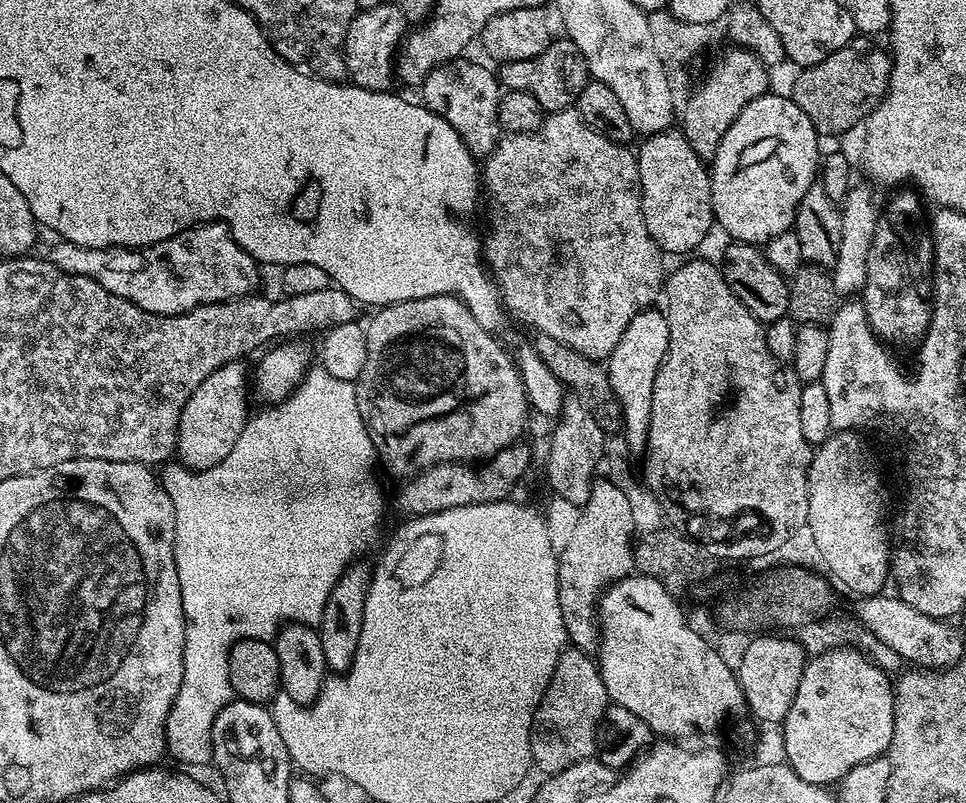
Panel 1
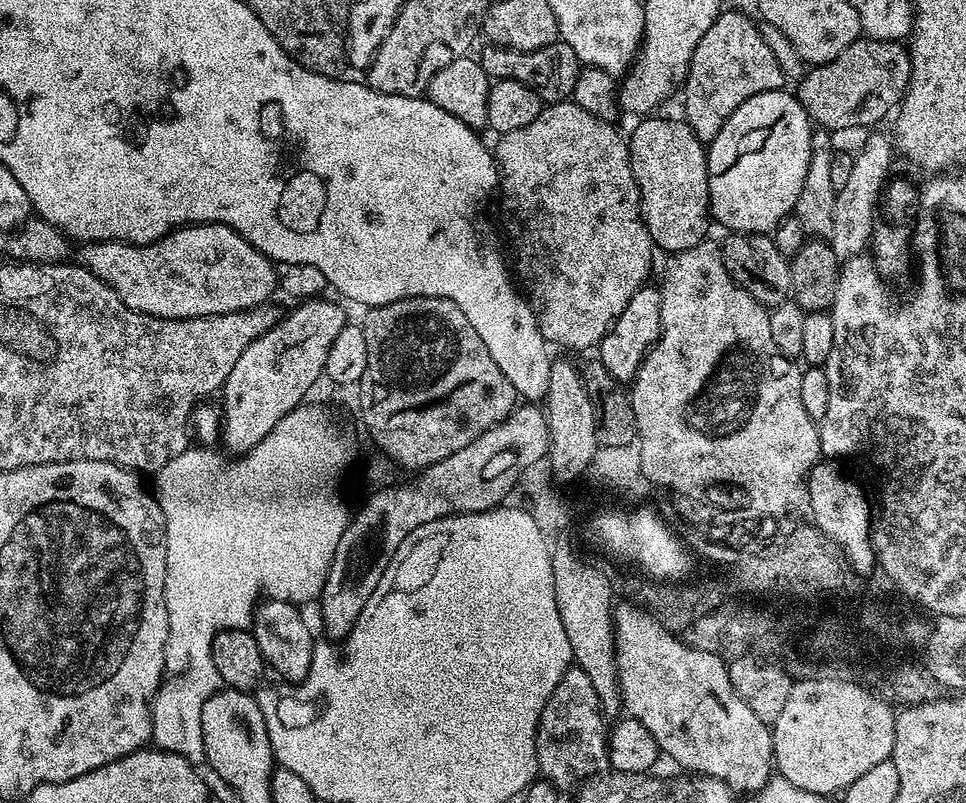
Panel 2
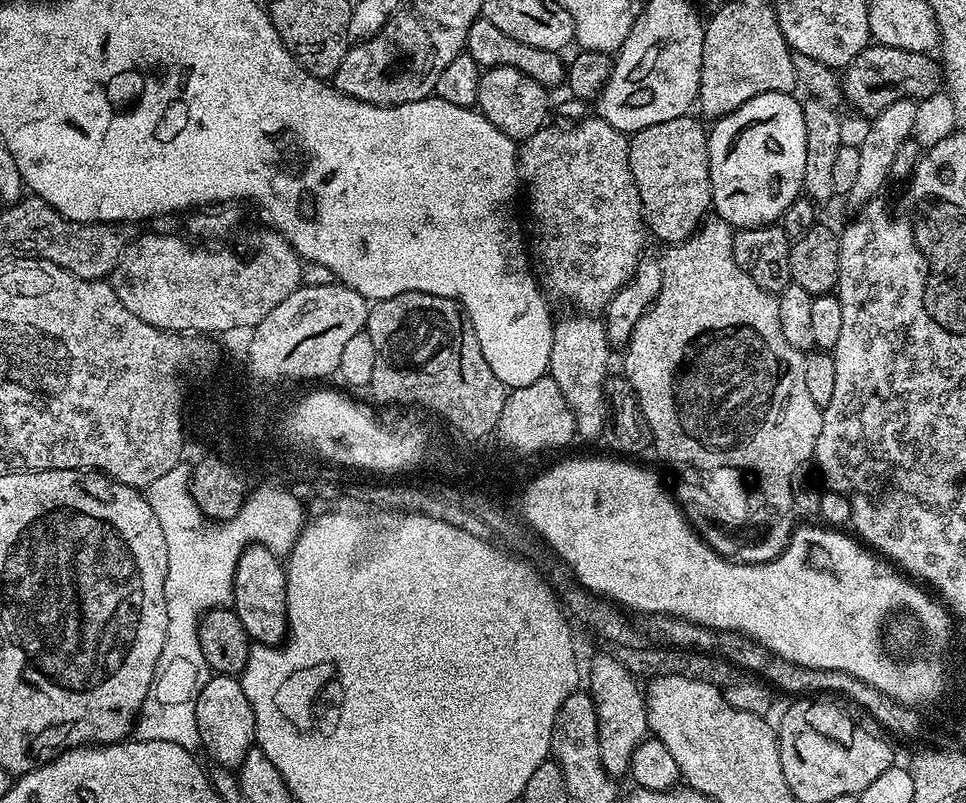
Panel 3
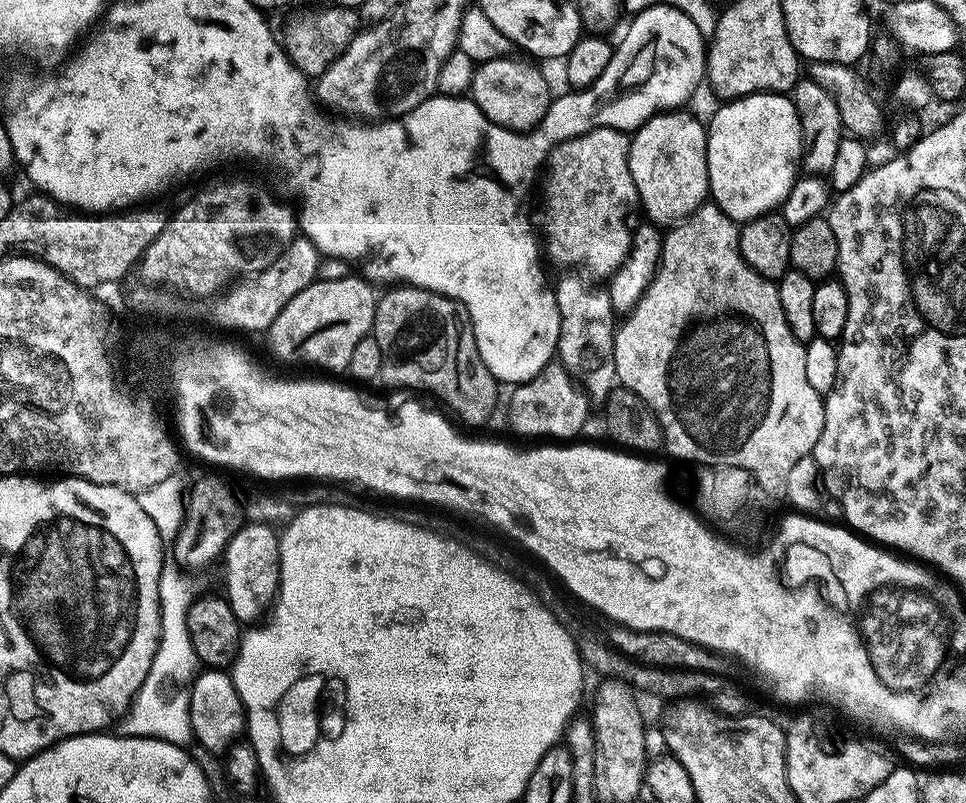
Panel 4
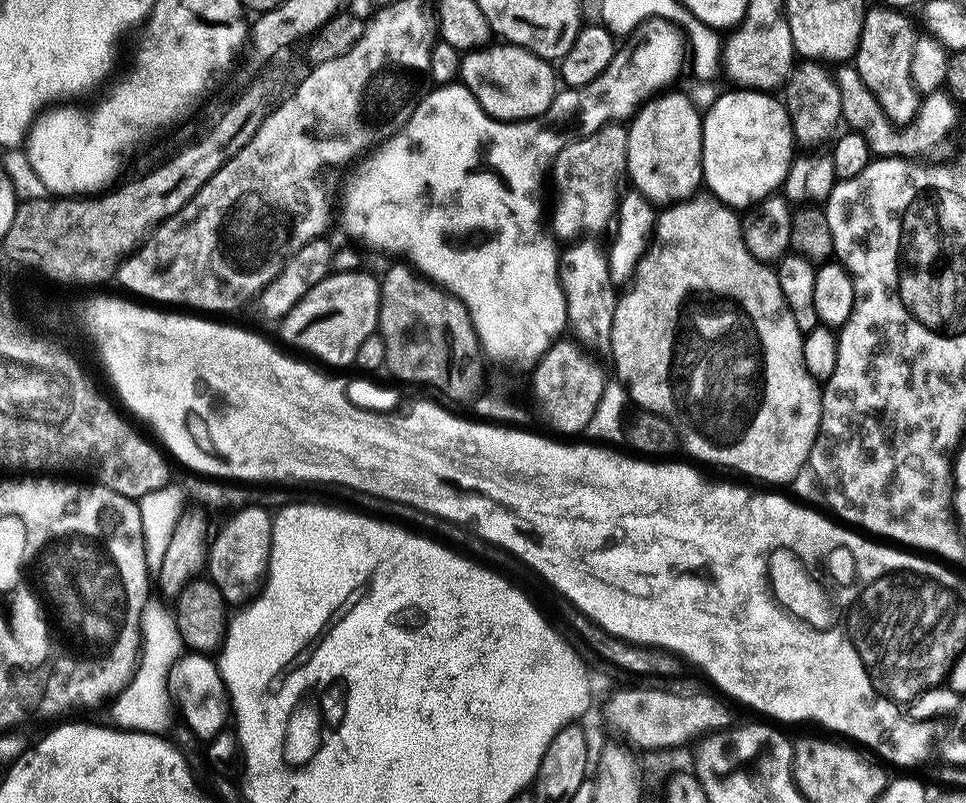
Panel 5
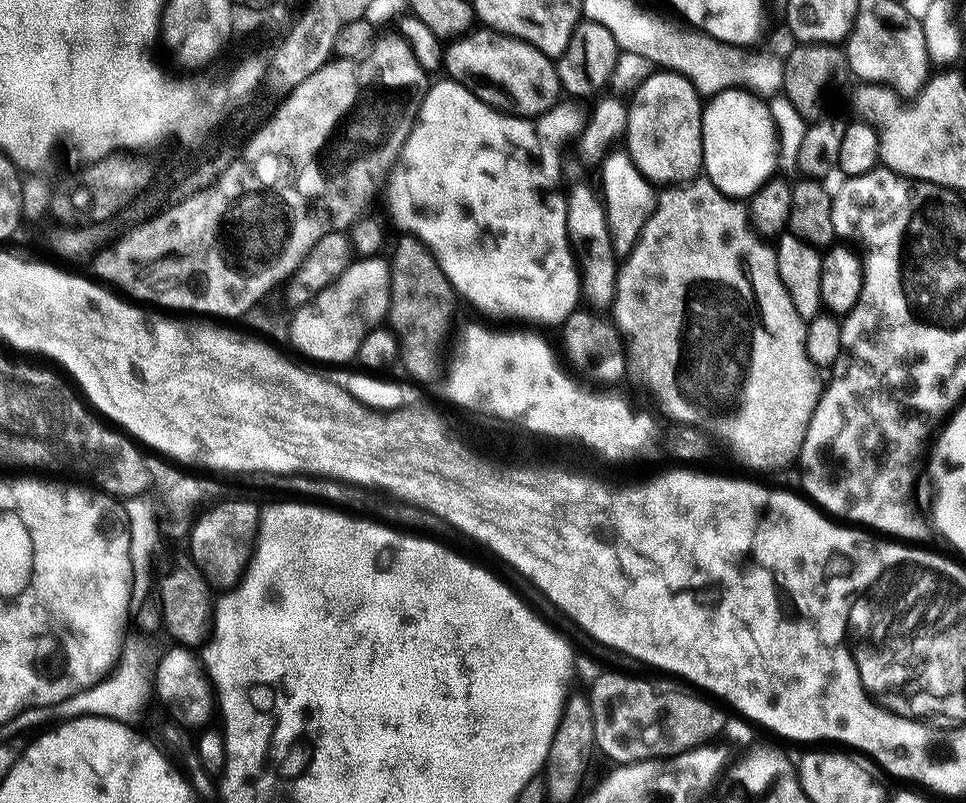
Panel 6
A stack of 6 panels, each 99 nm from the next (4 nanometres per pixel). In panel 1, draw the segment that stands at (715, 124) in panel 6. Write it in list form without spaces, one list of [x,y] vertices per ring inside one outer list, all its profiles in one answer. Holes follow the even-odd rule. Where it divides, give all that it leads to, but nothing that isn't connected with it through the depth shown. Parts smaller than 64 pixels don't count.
[[[787,95],[759,96],[734,118],[734,126],[726,130],[722,146],[710,161],[712,178],[712,215],[732,235],[733,241],[763,246],[778,234],[789,231],[796,223],[796,211],[810,186],[817,179],[818,165],[822,159],[821,141],[806,114]]]

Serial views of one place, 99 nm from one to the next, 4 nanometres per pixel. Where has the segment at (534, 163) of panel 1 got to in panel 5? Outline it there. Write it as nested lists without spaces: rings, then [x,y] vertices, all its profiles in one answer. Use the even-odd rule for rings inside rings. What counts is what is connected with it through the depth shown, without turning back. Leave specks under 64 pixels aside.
[[[609,122],[595,130],[597,132],[573,144],[572,141],[565,143],[550,172],[551,179],[556,179],[556,214],[552,220],[550,218],[550,228],[564,242],[581,234],[600,234],[596,232],[602,231],[607,224],[609,227],[616,214],[616,183],[620,176],[622,180],[628,163],[628,129],[623,123]]]

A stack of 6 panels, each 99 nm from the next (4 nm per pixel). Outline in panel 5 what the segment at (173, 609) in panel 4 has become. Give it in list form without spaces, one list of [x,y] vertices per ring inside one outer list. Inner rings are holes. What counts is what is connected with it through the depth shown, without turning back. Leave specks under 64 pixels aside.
[[[145,610],[140,619],[140,655],[136,661],[135,674],[132,675],[131,682],[117,695],[110,704],[111,723],[121,731],[150,733],[161,735],[165,733],[172,724],[171,696],[168,690],[168,676],[174,666],[174,662],[179,660],[185,651],[184,640],[180,637],[180,631],[176,625],[176,617],[171,611],[152,612]]]

